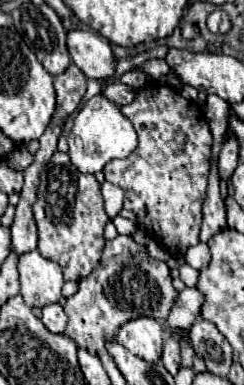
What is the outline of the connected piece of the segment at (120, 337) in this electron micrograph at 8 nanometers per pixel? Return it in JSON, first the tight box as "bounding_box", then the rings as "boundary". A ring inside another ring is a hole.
{"bounding_box":[117,317,163,363],"boundary":[[[139,317],[125,323],[117,333],[117,341],[149,363],[157,363],[161,359],[163,329],[151,317]]]}

